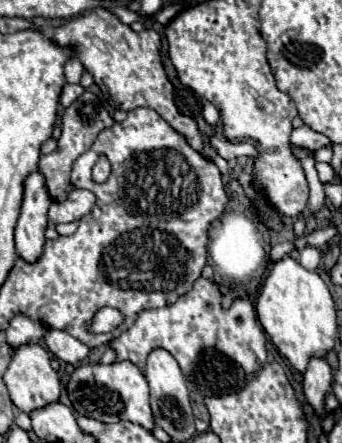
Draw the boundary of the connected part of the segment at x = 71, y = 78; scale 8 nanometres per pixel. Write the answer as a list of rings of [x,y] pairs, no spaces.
[[[71,57],[71,59],[65,63],[65,79],[67,79],[69,83],[79,83],[81,73],[83,73],[83,65],[79,63],[77,57]]]

